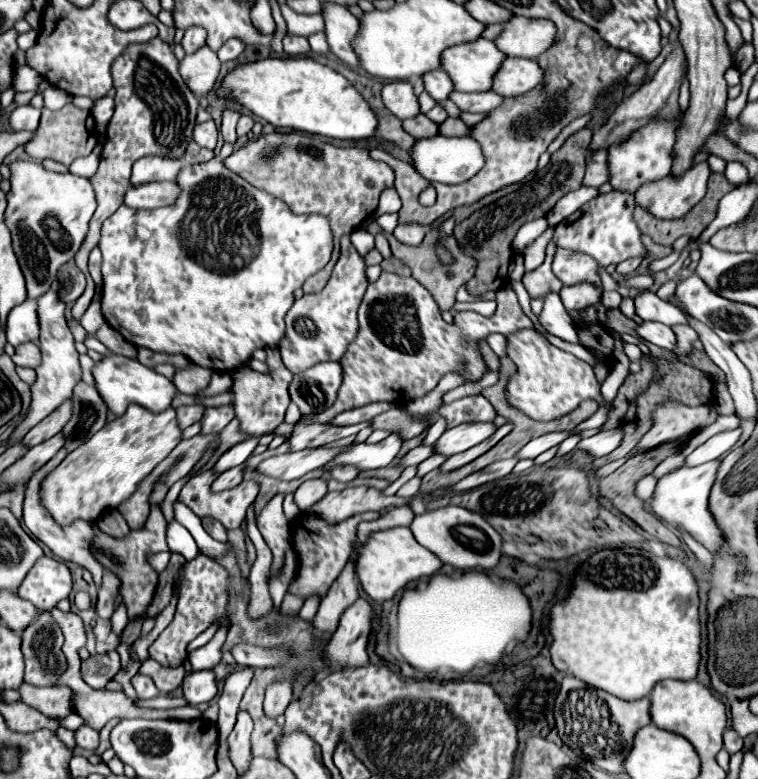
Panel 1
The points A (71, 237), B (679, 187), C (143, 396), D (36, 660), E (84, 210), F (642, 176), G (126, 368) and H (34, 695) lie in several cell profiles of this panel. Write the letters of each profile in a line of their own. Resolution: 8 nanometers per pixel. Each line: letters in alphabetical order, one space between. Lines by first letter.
A E
B
C G
D
F
H

